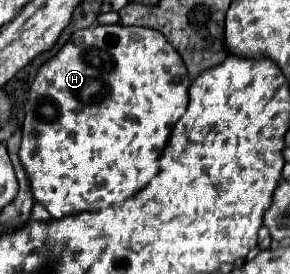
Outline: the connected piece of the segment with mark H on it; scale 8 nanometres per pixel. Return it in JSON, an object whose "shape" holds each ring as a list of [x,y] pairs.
{"shape":[[[97,25],[85,29],[85,39],[81,43],[65,43],[55,57],[45,61],[39,69],[37,75],[31,83],[29,97],[25,101],[25,119],[21,123],[21,147],[19,147],[19,159],[23,169],[27,171],[27,177],[31,181],[31,191],[37,203],[41,203],[53,219],[61,219],[67,215],[77,215],[81,211],[95,213],[99,207],[109,207],[113,203],[123,203],[131,195],[135,195],[139,189],[143,189],[149,181],[157,179],[157,159],[161,155],[161,149],[165,147],[173,125],[179,121],[179,117],[185,113],[187,107],[187,89],[189,89],[189,77],[187,69],[179,57],[179,53],[157,33],[155,29],[149,27],[125,27],[125,25]]]}

